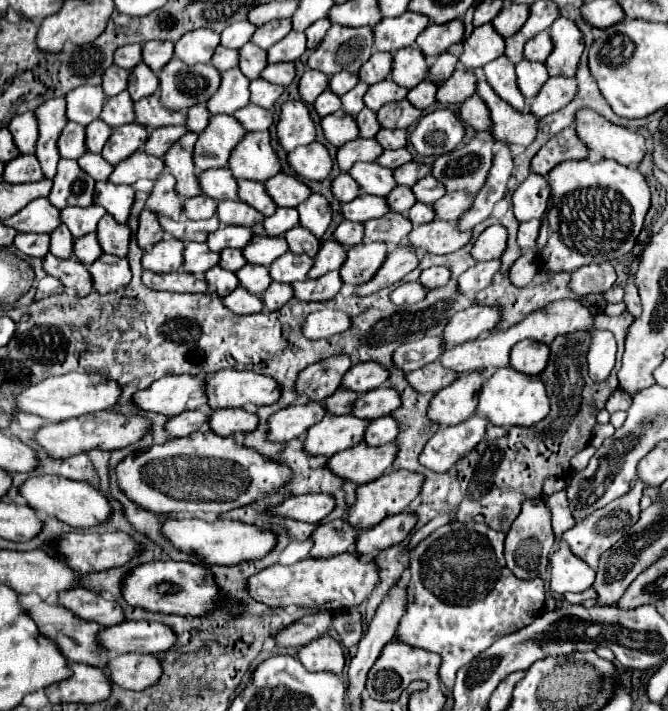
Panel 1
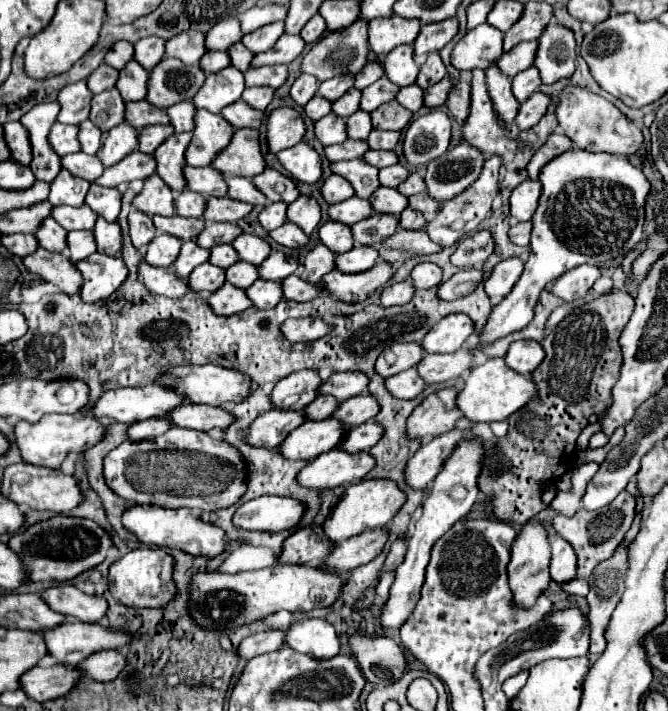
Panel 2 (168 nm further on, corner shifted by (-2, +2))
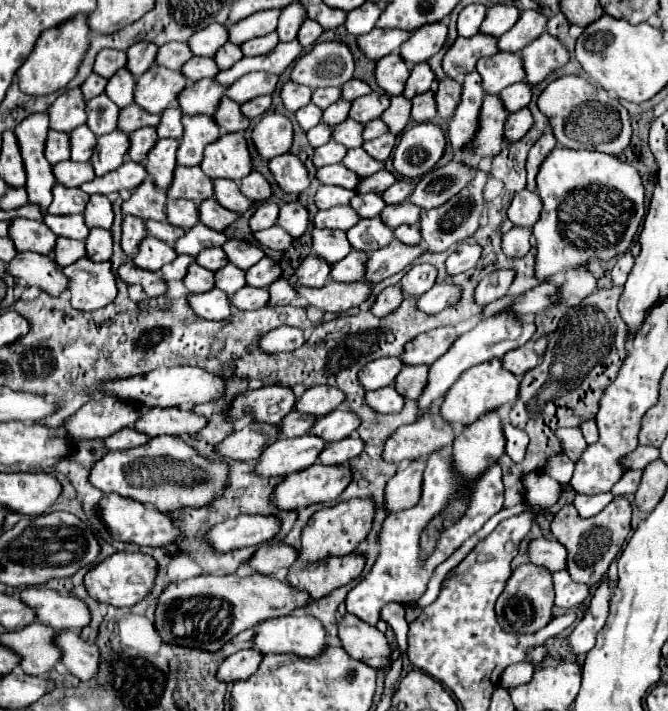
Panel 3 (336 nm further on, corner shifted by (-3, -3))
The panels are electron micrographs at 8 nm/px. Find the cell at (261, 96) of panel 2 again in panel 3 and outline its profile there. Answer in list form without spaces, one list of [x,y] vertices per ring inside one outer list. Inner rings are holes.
[[[254,97],[254,99],[246,101],[244,105],[240,105],[240,111],[244,117],[254,119],[254,117],[264,115],[270,109],[270,101],[272,101],[270,97]]]

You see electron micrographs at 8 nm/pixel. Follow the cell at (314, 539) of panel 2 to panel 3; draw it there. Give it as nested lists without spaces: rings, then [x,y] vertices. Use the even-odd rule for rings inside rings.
[[[272,543],[272,545],[260,545],[258,551],[244,561],[252,571],[270,575],[278,571],[280,567],[290,567],[296,561],[296,553],[292,547],[284,543]]]

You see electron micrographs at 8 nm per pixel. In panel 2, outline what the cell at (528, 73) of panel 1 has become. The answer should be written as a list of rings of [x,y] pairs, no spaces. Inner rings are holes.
[[[533,66],[513,78],[513,94],[519,102],[525,102],[533,92],[539,90],[539,86],[541,86],[541,76]]]

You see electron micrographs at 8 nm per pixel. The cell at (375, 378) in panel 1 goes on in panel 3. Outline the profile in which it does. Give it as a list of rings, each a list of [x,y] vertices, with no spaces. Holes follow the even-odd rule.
[[[318,385],[318,387],[306,389],[306,393],[296,399],[294,409],[300,413],[306,413],[306,415],[322,417],[322,415],[334,411],[342,401],[344,401],[344,393],[340,393],[336,387]]]

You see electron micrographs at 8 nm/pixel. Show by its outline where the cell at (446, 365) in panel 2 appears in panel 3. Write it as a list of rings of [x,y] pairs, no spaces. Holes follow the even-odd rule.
[[[416,365],[416,367],[402,367],[402,373],[394,379],[394,389],[404,397],[404,399],[416,399],[426,387],[428,379],[428,367],[426,365]]]

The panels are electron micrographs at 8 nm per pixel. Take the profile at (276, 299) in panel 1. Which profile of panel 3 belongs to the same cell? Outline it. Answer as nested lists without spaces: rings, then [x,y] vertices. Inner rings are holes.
[[[244,285],[240,291],[236,291],[230,297],[230,305],[236,309],[242,309],[242,311],[254,311],[254,309],[266,307],[268,305],[268,291]]]

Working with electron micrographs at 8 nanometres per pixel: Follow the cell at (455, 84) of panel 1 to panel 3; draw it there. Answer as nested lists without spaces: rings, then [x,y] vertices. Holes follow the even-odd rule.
[[[434,87],[426,93],[420,93],[418,97],[412,97],[412,113],[410,119],[416,123],[428,123],[436,117],[436,105],[434,105]]]

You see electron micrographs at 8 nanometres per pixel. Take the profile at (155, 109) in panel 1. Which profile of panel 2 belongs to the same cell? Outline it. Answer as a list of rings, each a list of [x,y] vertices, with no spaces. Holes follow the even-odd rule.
[[[141,100],[141,102],[127,102],[125,120],[133,128],[139,130],[139,128],[153,126],[153,124],[169,124],[169,114],[167,114],[167,110],[161,110],[153,104],[149,104],[147,100]]]

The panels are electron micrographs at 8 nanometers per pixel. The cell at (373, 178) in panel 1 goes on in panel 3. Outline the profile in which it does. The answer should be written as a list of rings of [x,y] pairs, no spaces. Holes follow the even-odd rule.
[[[342,163],[338,165],[326,165],[316,171],[316,179],[322,185],[340,185],[344,189],[354,189],[358,185],[358,175],[346,169]]]

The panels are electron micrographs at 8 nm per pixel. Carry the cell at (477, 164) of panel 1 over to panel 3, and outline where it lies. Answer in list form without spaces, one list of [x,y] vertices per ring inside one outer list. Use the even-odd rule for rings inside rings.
[[[450,161],[444,167],[432,169],[426,173],[414,193],[410,193],[408,201],[422,207],[422,209],[434,209],[444,205],[448,199],[452,199],[456,193],[460,193],[472,179],[472,169],[460,161]]]

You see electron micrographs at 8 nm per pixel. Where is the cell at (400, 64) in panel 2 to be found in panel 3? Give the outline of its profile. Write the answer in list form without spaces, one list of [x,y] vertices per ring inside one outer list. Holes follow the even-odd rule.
[[[396,51],[390,53],[390,55],[386,55],[386,57],[382,57],[382,59],[378,59],[376,83],[390,97],[402,93],[408,75],[410,75],[410,71],[408,71],[406,63],[402,61],[402,57]]]

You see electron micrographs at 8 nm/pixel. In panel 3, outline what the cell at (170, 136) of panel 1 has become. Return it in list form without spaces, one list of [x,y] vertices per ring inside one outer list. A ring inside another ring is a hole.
[[[146,127],[146,129],[138,129],[138,131],[130,133],[128,139],[130,139],[130,149],[128,149],[130,159],[136,163],[144,163],[148,151],[158,141],[158,135],[156,135],[154,127]]]

